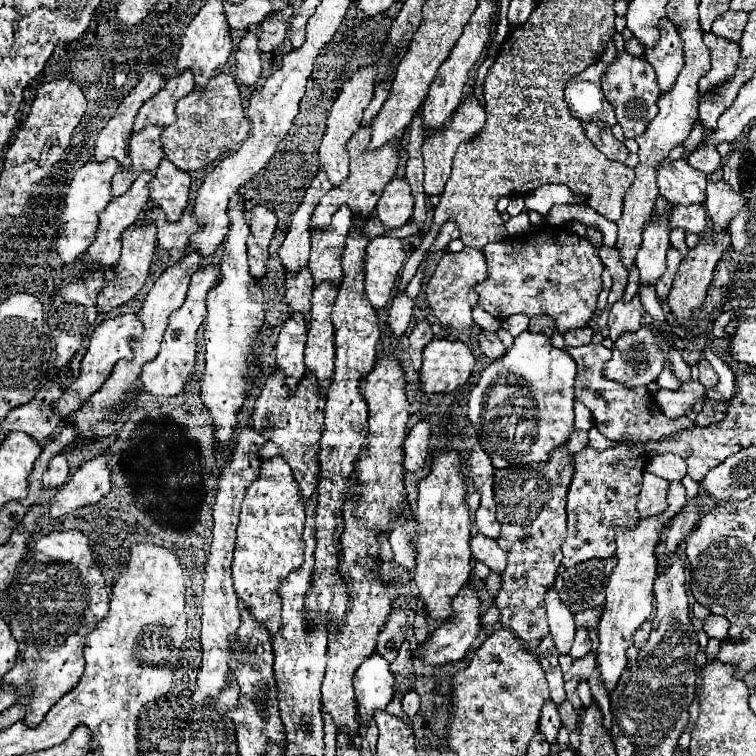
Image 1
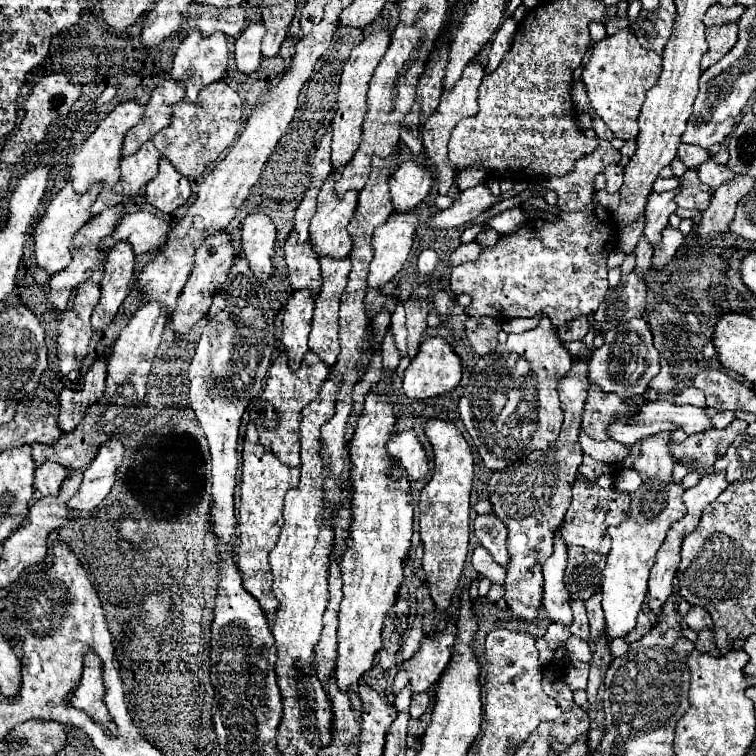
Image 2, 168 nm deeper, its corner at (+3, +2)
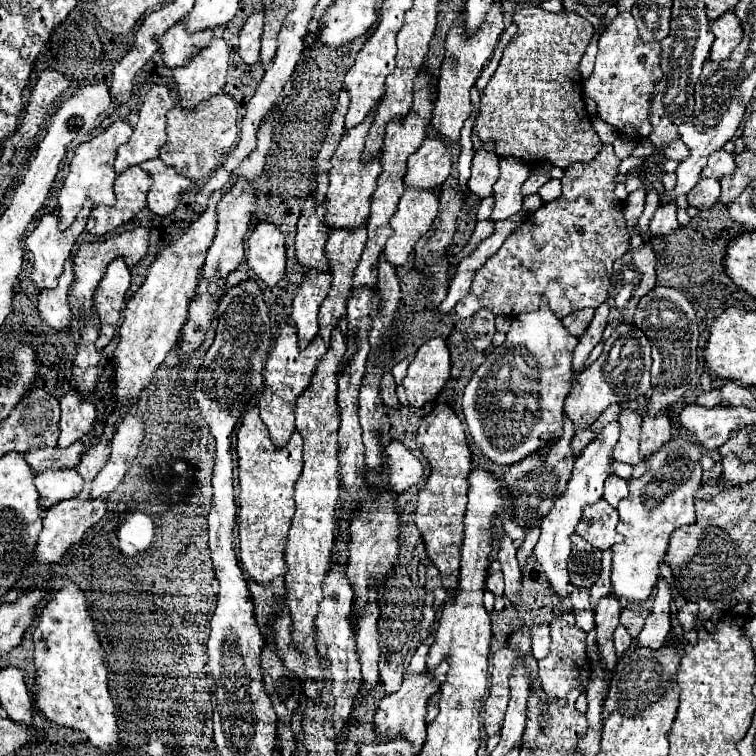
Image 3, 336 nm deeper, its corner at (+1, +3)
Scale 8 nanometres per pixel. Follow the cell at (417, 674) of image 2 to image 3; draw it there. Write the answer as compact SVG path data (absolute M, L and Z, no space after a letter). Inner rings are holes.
M441 662L437 668L433 670L425 670L425 672L419 672L419 674L405 674L403 678L403 684L397 692L385 696L377 708L377 714L375 714L375 730L377 734L387 734L387 736L401 736L405 740L409 740L413 744L413 750L415 754L419 754L423 742L425 742L425 704L427 704L427 698L439 690L441 682L445 680L445 674L447 674L447 662Z

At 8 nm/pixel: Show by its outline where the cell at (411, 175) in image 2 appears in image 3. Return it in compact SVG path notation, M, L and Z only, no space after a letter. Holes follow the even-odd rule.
M425 138L421 148L409 156L405 186L417 190L435 190L451 174L451 146L445 140Z

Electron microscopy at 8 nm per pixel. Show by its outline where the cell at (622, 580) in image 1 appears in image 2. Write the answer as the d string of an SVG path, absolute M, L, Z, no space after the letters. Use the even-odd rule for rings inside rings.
M657 479L643 483L637 491L633 491L631 497L631 509L627 519L617 525L609 527L607 533L611 535L611 551L607 555L607 565L603 569L603 611L605 611L605 633L609 639L615 637L625 637L637 621L637 615L641 611L641 605L647 595L647 579L649 579L649 569L655 563L655 555L665 541L667 531L671 525L679 519L685 517L687 509L683 505L683 485L669 481L661 483Z

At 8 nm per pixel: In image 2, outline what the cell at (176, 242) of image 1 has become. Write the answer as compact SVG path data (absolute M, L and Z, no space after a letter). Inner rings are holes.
M149 211L127 213L127 215L123 215L123 219L115 227L115 231L111 235L107 235L99 247L103 251L107 251L115 243L125 241L125 243L131 245L135 255L147 253L147 251L157 249L165 243L165 237L167 237L169 229L171 227L163 219L151 215Z

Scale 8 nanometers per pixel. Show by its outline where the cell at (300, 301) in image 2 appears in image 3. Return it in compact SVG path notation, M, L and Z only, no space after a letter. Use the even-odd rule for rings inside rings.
M307 270L305 280L293 300L291 318L297 328L299 350L305 350L307 344L317 336L317 312L325 300L331 286L331 276L317 270Z

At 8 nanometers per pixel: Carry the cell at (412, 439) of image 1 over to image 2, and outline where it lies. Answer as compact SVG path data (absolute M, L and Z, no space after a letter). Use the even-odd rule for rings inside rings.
M403 431L403 433L391 435L391 439L387 441L387 451L389 451L391 459L397 461L399 467L403 467L409 481L417 481L427 475L427 471L429 471L427 455L413 431Z

